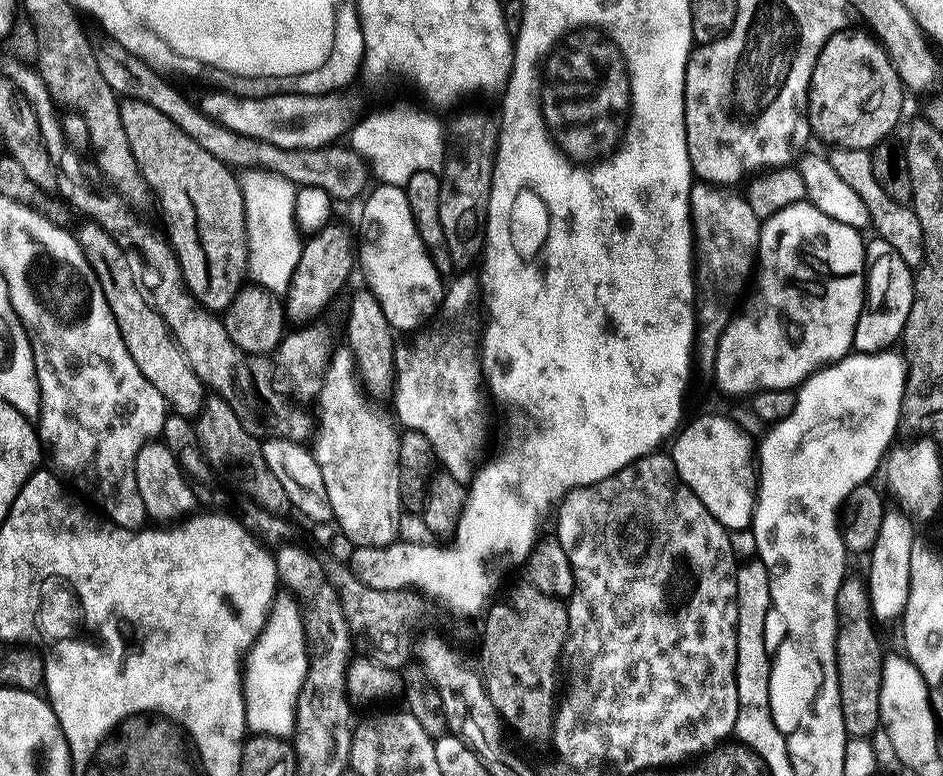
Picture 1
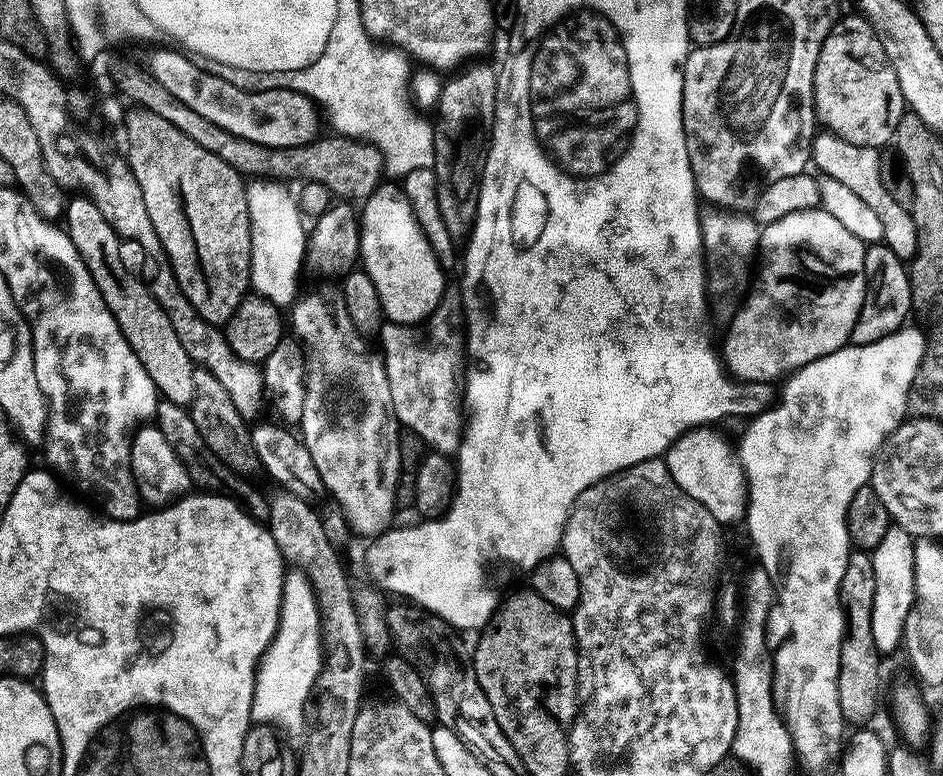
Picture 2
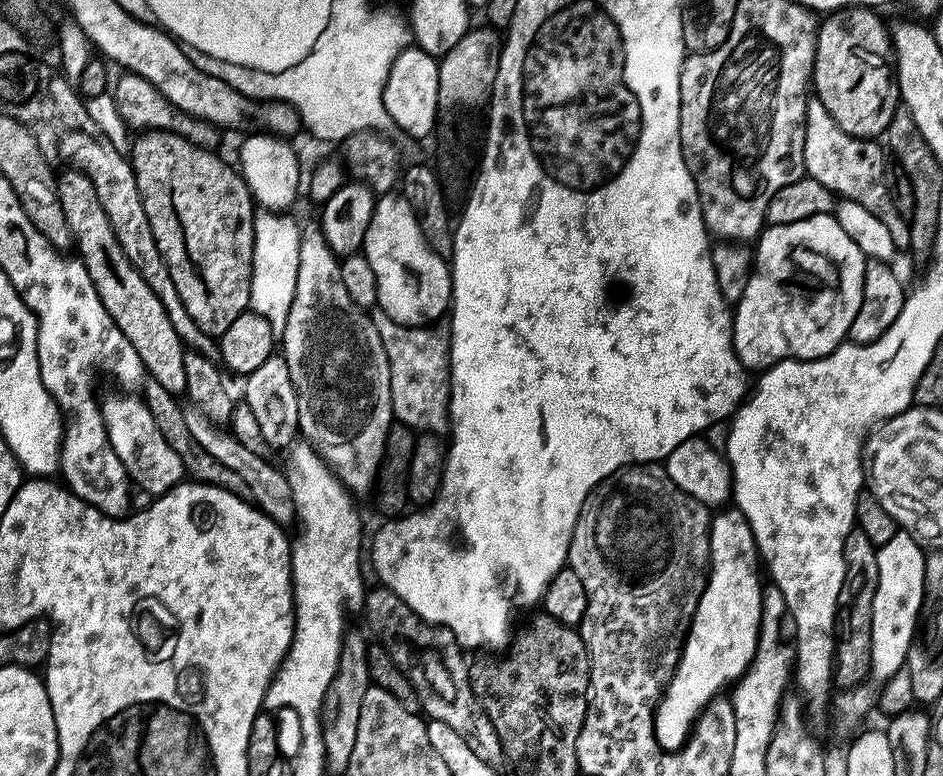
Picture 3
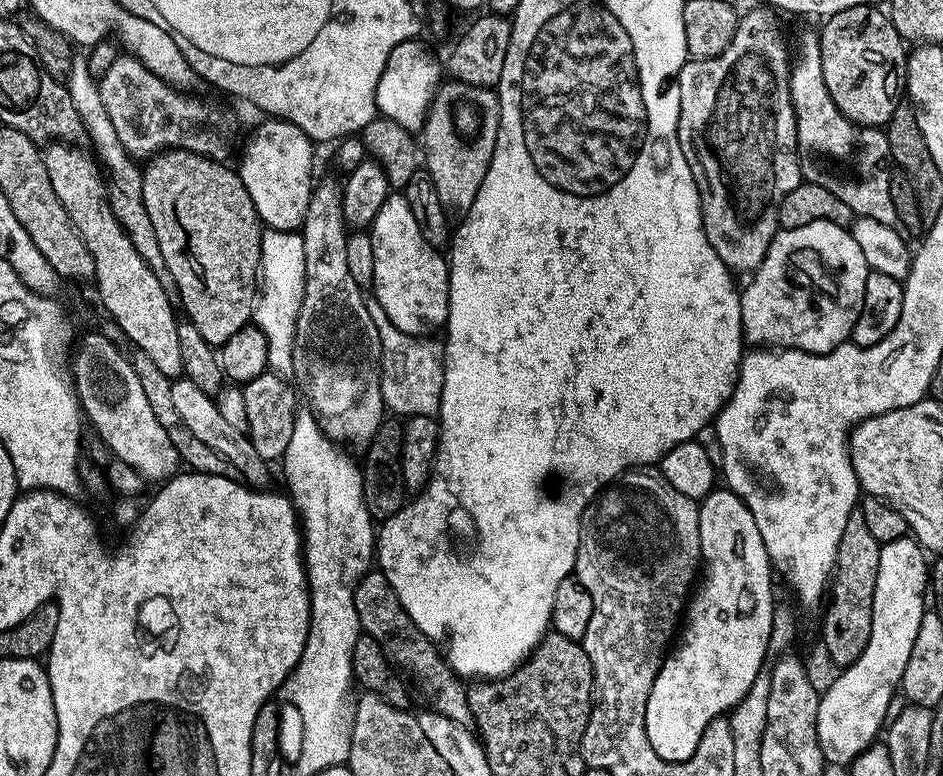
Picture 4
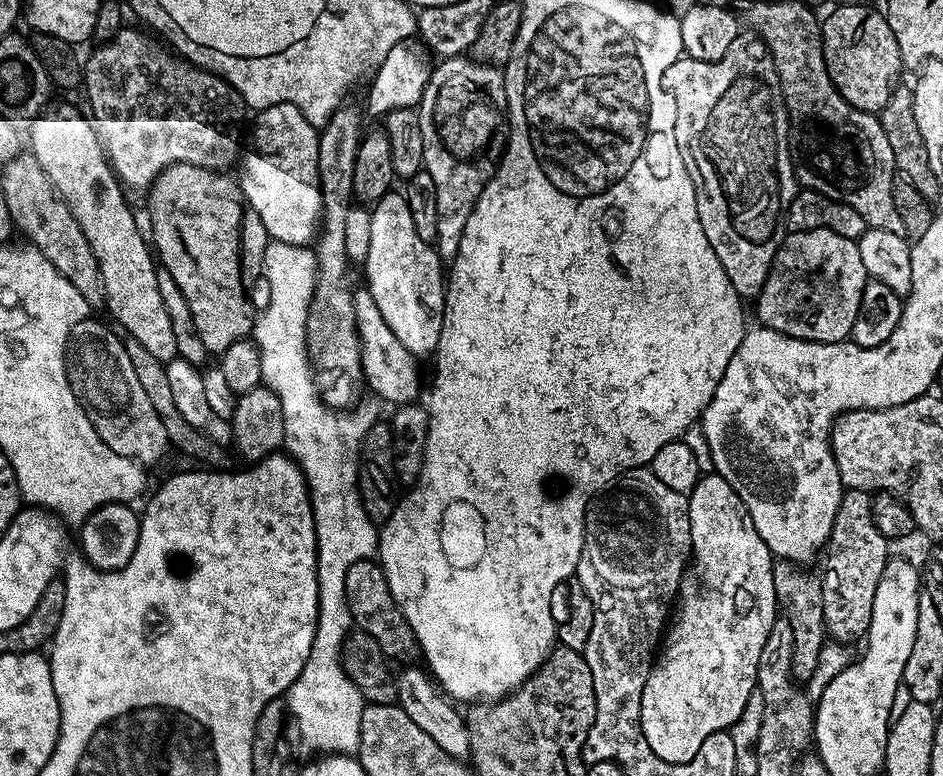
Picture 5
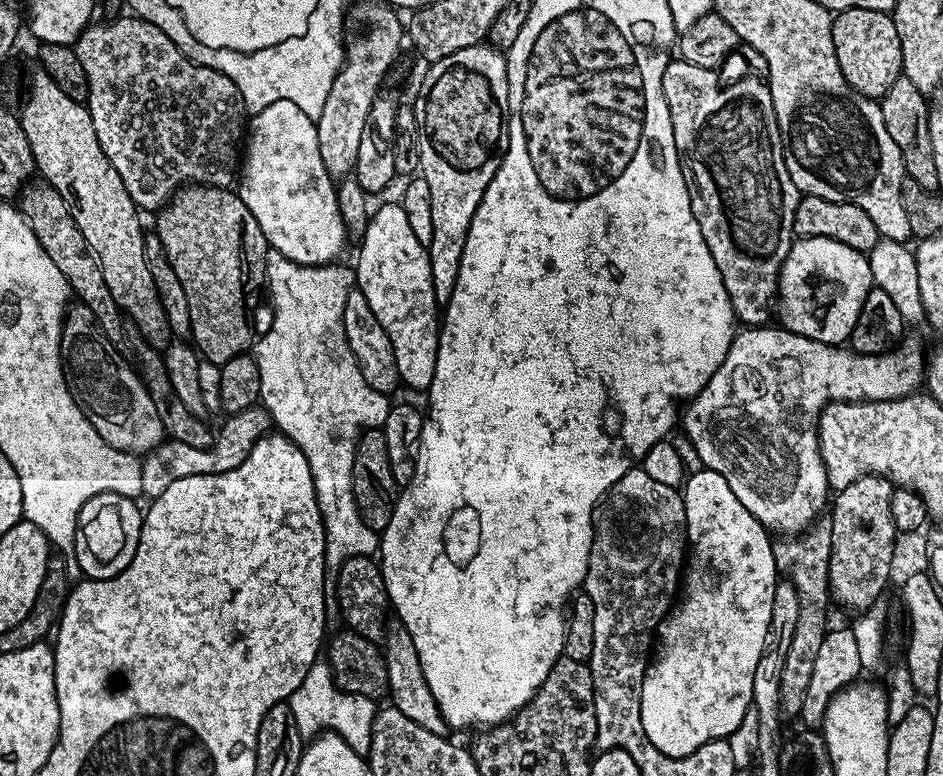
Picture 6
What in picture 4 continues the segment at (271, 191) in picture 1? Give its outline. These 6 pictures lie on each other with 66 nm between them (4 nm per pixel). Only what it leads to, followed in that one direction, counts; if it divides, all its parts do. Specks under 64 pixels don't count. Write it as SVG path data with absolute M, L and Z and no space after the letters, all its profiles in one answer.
M277 228L265 231L260 238L260 270L262 295L254 305L254 324L266 334L268 366L277 374L292 372L294 338L300 307L304 305L306 250L299 231L283 232Z

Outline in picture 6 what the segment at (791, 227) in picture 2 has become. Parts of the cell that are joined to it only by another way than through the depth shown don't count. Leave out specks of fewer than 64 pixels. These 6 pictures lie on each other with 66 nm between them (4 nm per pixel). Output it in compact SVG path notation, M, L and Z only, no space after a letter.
M832 238L793 239L786 262L780 267L779 323L788 332L814 342L843 345L851 337L854 322L858 322L858 314L862 314L862 302L866 302L866 294L870 294L873 287L865 253Z

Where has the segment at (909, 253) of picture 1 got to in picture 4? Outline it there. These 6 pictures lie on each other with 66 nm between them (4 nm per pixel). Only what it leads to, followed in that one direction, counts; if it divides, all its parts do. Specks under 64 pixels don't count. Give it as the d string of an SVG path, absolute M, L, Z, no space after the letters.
M815 31L804 32L800 36L800 49L795 49L794 59L790 64L790 98L796 115L796 153L800 156L800 175L807 183L826 186L830 194L842 198L846 206L856 216L874 218L882 226L900 228L898 214L894 214L894 202L890 202L890 157L888 155L888 138L880 128L868 128L856 124L830 98L826 90L826 78L822 78L822 50L820 38Z

